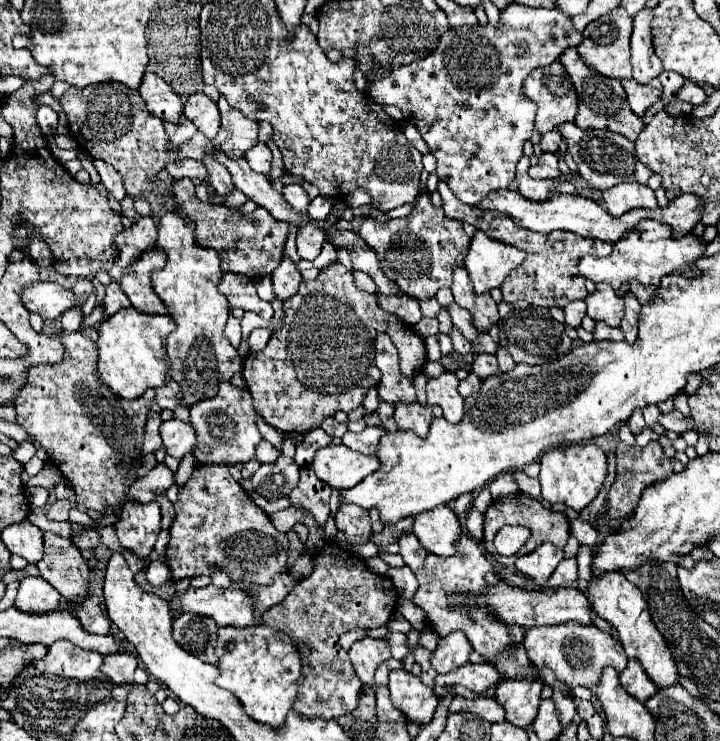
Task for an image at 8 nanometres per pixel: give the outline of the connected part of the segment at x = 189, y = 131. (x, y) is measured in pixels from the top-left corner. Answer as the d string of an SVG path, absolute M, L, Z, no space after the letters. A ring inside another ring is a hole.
M183 118L183 126L175 126L171 122L165 122L165 130L167 130L167 136L169 136L169 148L171 150L189 142L191 136L197 132L195 126L191 122L187 122L187 118Z

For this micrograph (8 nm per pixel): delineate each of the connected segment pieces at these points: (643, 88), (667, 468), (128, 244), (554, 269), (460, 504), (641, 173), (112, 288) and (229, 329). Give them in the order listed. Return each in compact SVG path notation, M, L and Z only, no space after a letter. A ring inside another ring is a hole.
M623 78L621 86L625 88L631 110L637 116L641 116L647 110L647 106L651 106L651 102L655 102L655 98L659 98L663 94L663 86L661 86L659 78L653 78L647 84L639 84L633 78Z
M623 442L617 446L617 476L615 482L611 484L609 496L607 496L607 518L623 518L627 514L631 514L637 504L639 498L643 494L643 490L655 482L665 480L667 476L673 474L673 466L669 462L669 458L665 458L663 448L657 442L649 442L645 448L641 446L625 446Z
M151 216L139 218L133 224L133 228L115 236L115 244L119 248L119 254L141 258L141 254L145 254L147 248L155 244L155 222L153 222L153 218Z
M439 182L437 190L443 198L443 210L449 218L469 222L477 230L483 230L489 238L525 250L526 258L522 267L513 270L513 274L501 286L503 300L509 304L525 300L529 304L537 304L537 306L545 306L545 308L551 308L551 306L563 308L571 300L585 298L587 288L585 288L585 276L577 270L579 260L587 254L593 258L603 258L603 256L609 256L613 250L613 244L609 244L609 242L603 242L597 238L583 238L573 232L559 230L559 232L551 232L551 234L539 234L539 232L531 232L527 228L519 228L505 214L499 214L495 210L479 210L477 206L467 206L463 202L459 202L455 198L455 194L451 194L451 188L445 182Z
M463 494L453 502L453 512L455 512L459 518L469 512L469 508L471 508L473 502L473 496L475 496L475 494Z
M565 122L559 126L563 140L567 142L567 150L573 156L579 174L597 190L607 190L621 182L639 182L647 184L649 176L653 174L647 166L639 162L633 150L633 142L625 136L609 132L609 130L581 130L575 122Z
M115 280L105 288L105 300L103 300L103 306L105 306L105 312L107 312L109 316L113 316L115 312L119 312L121 308L129 308L129 306L131 306L129 298L123 294L121 286L119 286Z
M233 314L229 316L229 322L227 322L227 326L225 326L225 336L229 338L229 342L231 342L235 348L239 346L239 342L241 342L241 320L235 318Z

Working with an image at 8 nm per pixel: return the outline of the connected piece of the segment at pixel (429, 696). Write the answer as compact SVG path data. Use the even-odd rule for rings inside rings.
M393 670L389 674L389 692L393 704L407 716L409 722L427 724L433 718L439 698L421 682L419 676L407 670Z

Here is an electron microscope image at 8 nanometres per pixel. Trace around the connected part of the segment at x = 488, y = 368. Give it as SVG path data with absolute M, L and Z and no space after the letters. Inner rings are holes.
M477 354L471 364L471 372L477 374L481 380L497 374L497 358L493 354Z

